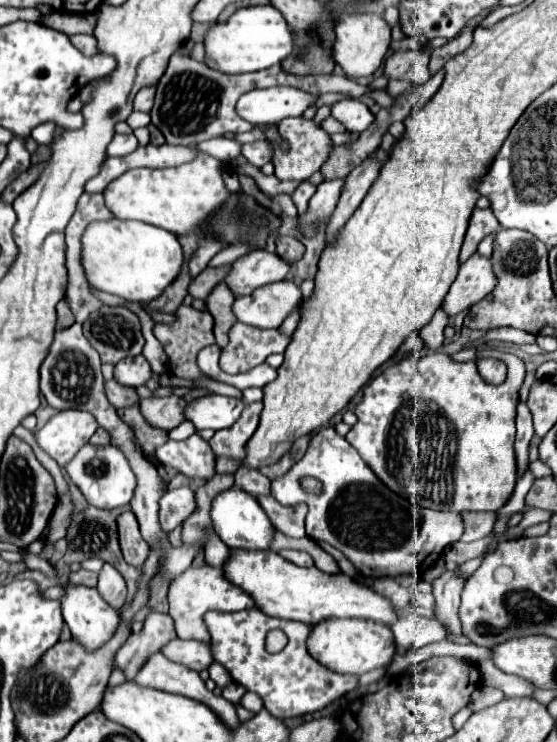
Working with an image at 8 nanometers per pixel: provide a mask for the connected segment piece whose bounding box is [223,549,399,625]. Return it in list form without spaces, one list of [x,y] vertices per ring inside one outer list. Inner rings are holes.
[[[231,549],[231,557],[223,571],[233,585],[241,587],[251,595],[255,599],[255,605],[269,617],[293,619],[307,625],[315,625],[331,617],[369,619],[389,625],[399,617],[387,597],[379,595],[371,587],[359,585],[353,577],[345,573],[329,575],[319,571],[317,567],[297,567],[281,555],[277,555],[275,551]]]

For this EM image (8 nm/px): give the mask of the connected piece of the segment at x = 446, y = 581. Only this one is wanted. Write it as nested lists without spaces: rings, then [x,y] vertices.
[[[459,569],[445,571],[441,577],[437,577],[431,587],[433,587],[433,597],[435,597],[435,613],[437,619],[443,621],[453,635],[461,635],[461,623],[457,619],[457,609],[459,609],[459,599],[461,599],[461,587],[465,585],[465,577],[459,573]]]

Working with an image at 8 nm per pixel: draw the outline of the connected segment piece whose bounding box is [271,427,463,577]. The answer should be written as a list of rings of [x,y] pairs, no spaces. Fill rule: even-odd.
[[[325,427],[317,431],[307,447],[307,453],[301,461],[297,461],[287,475],[281,479],[275,479],[271,483],[271,495],[287,507],[305,503],[309,507],[307,511],[307,535],[315,541],[325,541],[339,549],[365,577],[393,577],[393,575],[423,575],[431,565],[435,565],[445,547],[459,541],[463,535],[463,517],[457,511],[433,511],[419,505],[413,505],[409,499],[399,497],[393,493],[377,475],[367,467],[367,463],[361,459],[361,455],[355,451],[353,445],[349,445],[343,437],[335,433],[333,427]],[[301,477],[315,477],[323,483],[321,495],[309,495],[301,489],[299,479]]]

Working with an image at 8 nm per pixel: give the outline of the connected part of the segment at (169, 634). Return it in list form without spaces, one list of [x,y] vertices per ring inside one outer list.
[[[149,613],[145,625],[139,633],[131,633],[129,639],[117,649],[113,667],[121,669],[123,675],[131,681],[137,669],[145,663],[147,655],[161,649],[175,637],[173,619],[163,613]]]

